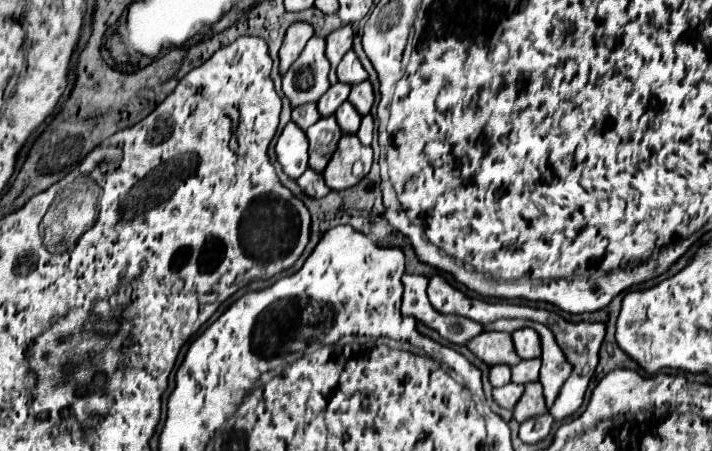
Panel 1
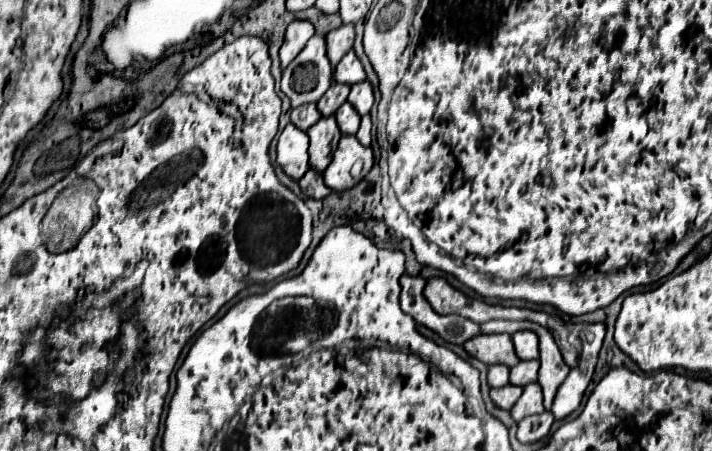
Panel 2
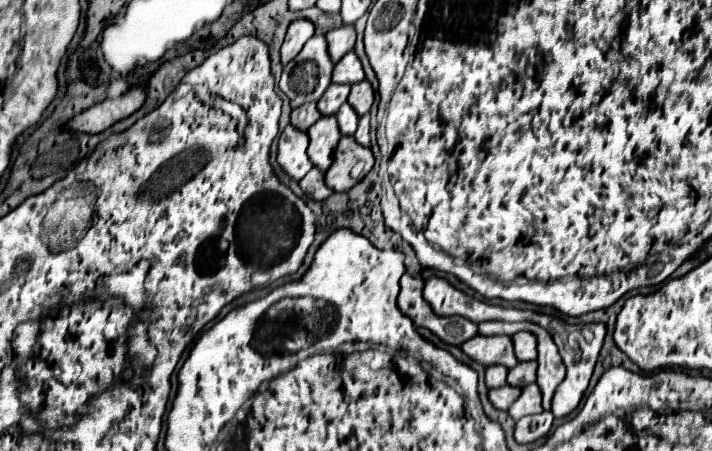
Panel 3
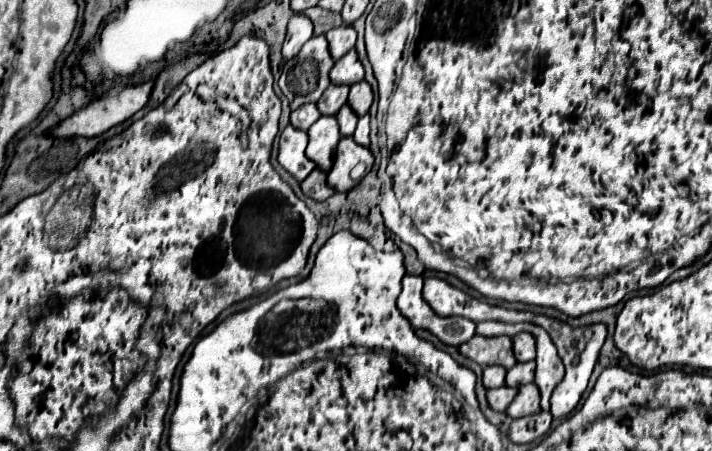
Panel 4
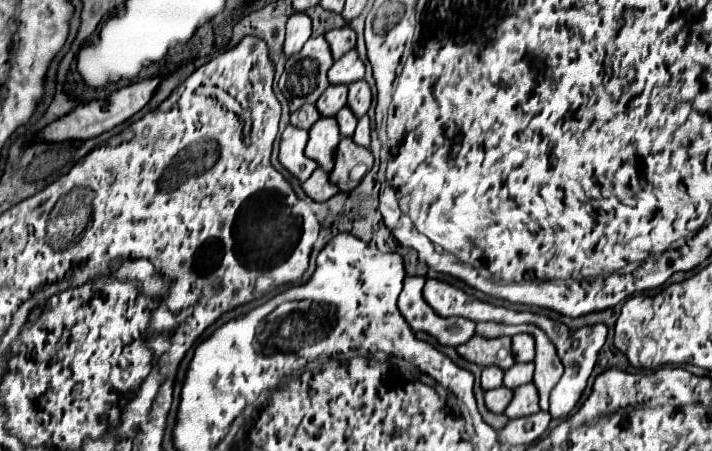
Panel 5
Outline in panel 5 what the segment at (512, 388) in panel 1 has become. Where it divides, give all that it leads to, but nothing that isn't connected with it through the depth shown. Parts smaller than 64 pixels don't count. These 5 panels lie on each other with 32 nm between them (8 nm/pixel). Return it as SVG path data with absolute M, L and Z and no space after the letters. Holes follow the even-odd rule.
M504 386L494 388L494 390L488 390L488 392L484 394L486 406L488 406L488 410L492 410L492 412L504 412L512 398L514 398L514 390L504 388Z

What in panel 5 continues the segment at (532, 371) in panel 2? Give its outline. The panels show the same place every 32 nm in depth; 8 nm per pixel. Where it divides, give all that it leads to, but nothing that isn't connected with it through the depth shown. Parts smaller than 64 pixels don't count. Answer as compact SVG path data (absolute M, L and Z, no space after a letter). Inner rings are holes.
M526 362L526 364L514 364L512 368L508 368L504 372L504 386L506 388L518 388L522 384L532 382L534 376L534 362Z

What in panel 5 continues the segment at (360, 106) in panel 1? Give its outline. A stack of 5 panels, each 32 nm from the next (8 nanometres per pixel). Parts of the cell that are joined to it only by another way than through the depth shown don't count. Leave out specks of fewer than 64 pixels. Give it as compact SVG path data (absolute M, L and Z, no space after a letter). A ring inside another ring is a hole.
M360 80L360 82L354 82L348 86L350 92L348 92L348 106L352 108L352 112L356 114L356 118L364 116L372 104L372 92L370 92L370 86L366 80Z

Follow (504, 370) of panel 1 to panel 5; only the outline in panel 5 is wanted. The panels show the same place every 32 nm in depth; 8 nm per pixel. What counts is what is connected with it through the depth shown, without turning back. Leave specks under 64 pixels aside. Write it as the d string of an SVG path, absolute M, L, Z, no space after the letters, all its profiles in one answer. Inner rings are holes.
M486 366L482 368L482 388L484 390L492 390L492 388L500 388L502 380L504 380L504 370L496 368L496 366Z

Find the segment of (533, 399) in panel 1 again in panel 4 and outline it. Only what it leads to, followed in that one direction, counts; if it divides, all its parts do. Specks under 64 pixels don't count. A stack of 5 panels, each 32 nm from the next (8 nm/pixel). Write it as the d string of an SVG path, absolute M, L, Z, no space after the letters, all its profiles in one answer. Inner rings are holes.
M526 384L518 388L518 396L514 398L514 402L508 406L506 414L510 418L522 418L528 414L538 414L540 408L540 390L536 384Z

